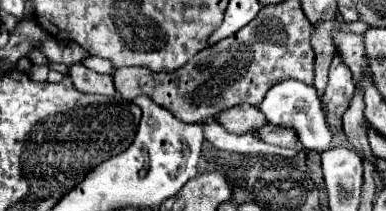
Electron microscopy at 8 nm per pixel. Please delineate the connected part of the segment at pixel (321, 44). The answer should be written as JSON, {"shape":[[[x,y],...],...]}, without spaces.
{"shape":[[[325,21],[317,27],[313,27],[313,37],[311,37],[311,45],[315,51],[315,89],[317,95],[325,93],[325,85],[329,81],[329,65],[331,59],[335,55],[335,41],[333,41],[333,33],[341,31],[341,33],[365,33],[369,29],[367,23],[363,21],[353,21],[353,23],[345,23],[345,21]]]}

